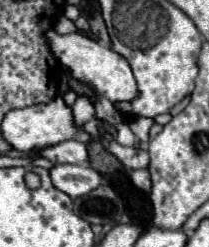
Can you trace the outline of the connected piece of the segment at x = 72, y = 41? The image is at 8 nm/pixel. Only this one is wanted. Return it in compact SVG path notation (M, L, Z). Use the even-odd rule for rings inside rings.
M55 29L45 31L45 41L57 61L61 61L73 75L73 79L91 85L99 95L107 97L109 101L131 101L135 97L135 79L131 73L131 67L123 57L119 57L115 51L111 51L107 45L93 41L81 33L73 35L59 35Z

